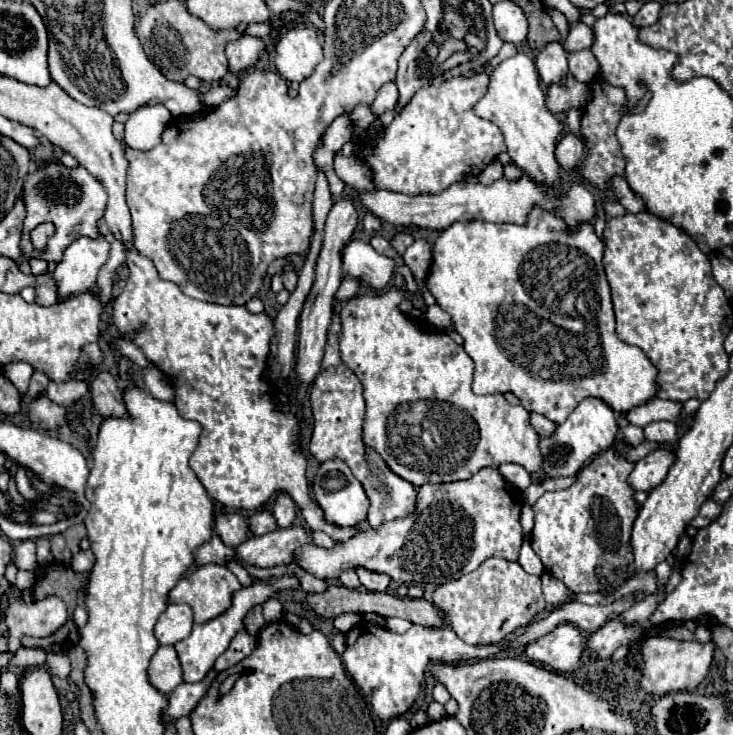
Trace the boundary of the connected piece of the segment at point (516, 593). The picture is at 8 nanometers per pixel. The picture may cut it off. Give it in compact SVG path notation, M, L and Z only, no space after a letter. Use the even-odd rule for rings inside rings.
M491 558L475 572L447 582L433 592L433 604L445 614L449 626L467 644L499 644L521 626L529 626L545 608L541 578L527 574L519 562Z

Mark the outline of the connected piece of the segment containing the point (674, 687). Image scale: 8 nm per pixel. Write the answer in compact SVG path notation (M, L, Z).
M665 636L647 638L641 644L643 668L641 668L639 688L645 694L651 694L651 696L663 696L663 694L677 692L677 690L693 690L693 688L697 688L701 684L701 680L709 672L709 666L713 662L713 650L715 650L713 642L707 642L707 644L679 642L679 640L665 638Z

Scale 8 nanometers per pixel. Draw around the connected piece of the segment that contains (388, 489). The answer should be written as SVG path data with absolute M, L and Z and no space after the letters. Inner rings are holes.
M333 316L333 324L329 328L329 338L327 338L327 346L325 346L325 358L321 362L319 376L315 376L315 380L313 380L311 398L309 398L313 418L315 418L309 452L317 462L343 458L343 462L351 468L353 476L363 484L363 488L371 500L367 520L373 528L377 528L381 522L411 514L415 510L417 492L407 480L393 474L375 450L371 450L369 446L363 444L363 440L361 440L361 430L363 430L361 428L361 410L365 410L363 386L361 386L359 378L355 376L355 372L349 370L339 358L339 336L341 336L341 320L339 320L339 316Z

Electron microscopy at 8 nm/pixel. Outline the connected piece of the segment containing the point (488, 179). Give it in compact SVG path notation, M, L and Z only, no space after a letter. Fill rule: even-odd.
M493 160L489 166L485 166L485 170L479 174L479 182L485 182L485 184L493 184L495 180L503 178L503 166L499 160Z

